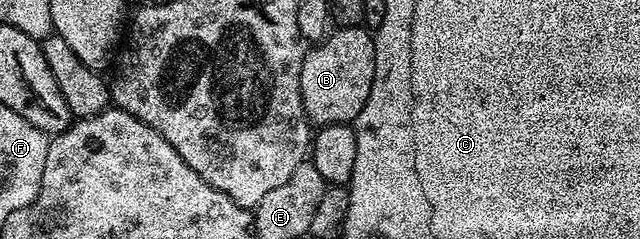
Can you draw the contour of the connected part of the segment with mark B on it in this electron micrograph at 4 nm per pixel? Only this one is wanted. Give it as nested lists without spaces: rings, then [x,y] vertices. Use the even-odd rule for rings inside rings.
[[[337,27],[322,43],[309,47],[302,62],[302,102],[313,125],[355,122],[374,82],[376,41],[367,27]]]

